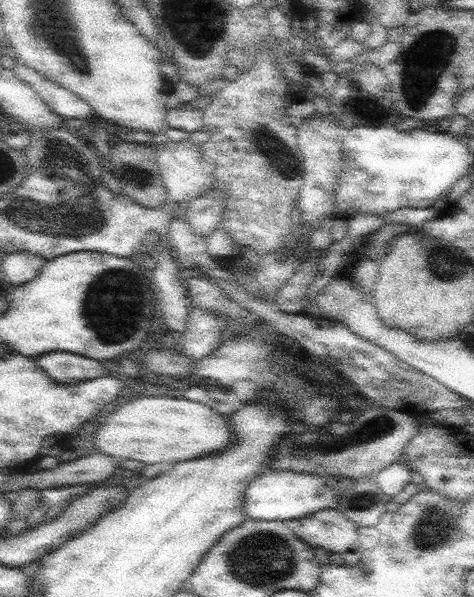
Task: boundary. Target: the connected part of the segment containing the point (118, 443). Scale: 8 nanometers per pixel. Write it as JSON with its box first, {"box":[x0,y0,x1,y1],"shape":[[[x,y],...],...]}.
{"box":[93,396,233,464],"shape":[[[141,396],[113,410],[93,434],[93,450],[105,456],[139,460],[143,464],[177,464],[183,460],[195,460],[207,454],[215,454],[231,446],[233,430],[229,418],[185,398],[169,396]]]}

